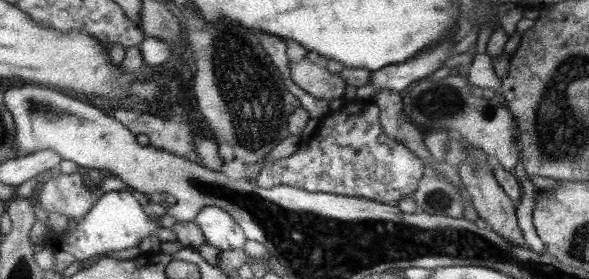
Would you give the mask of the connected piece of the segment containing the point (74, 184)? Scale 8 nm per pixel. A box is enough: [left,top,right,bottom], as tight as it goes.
[34,166,167,224]

